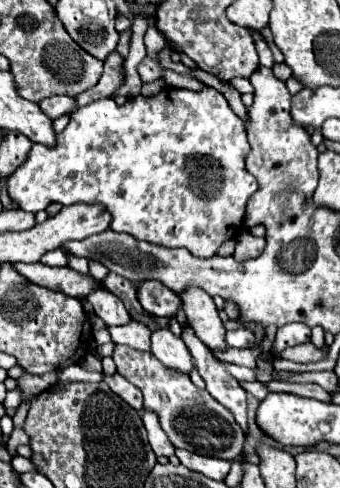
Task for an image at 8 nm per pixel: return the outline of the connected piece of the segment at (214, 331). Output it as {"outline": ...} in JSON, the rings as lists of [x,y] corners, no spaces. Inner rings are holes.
{"outline":[[[188,288],[180,296],[184,302],[184,314],[188,316],[194,334],[210,350],[226,350],[226,328],[218,316],[214,300],[200,288]]]}

